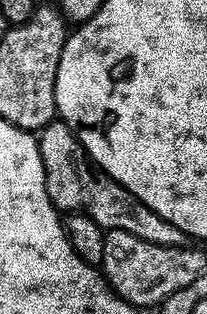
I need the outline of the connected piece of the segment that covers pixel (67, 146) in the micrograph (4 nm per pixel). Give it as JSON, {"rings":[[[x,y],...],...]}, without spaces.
{"rings":[[[54,120],[49,126],[45,126],[39,131],[38,141],[42,168],[46,176],[46,192],[57,210],[68,214],[85,214],[105,231],[125,230],[150,244],[185,245],[186,235],[181,230],[162,220],[162,216],[146,208],[146,204],[142,204],[142,200],[122,188],[122,184],[97,169],[80,141],[76,139],[76,133],[65,122]]]}

